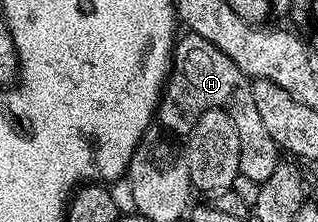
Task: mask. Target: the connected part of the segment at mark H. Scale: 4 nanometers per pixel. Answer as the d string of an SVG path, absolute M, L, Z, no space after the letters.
M190 31L184 34L176 40L171 55L171 72L159 98L158 124L163 124L171 133L187 135L201 115L210 109L220 109L233 119L240 135L239 176L262 183L273 175L273 167L281 160L281 150L273 135L265 131L265 123L253 99L252 78L246 77L241 67L237 67L221 47L209 43L209 39L201 39L201 35Z

